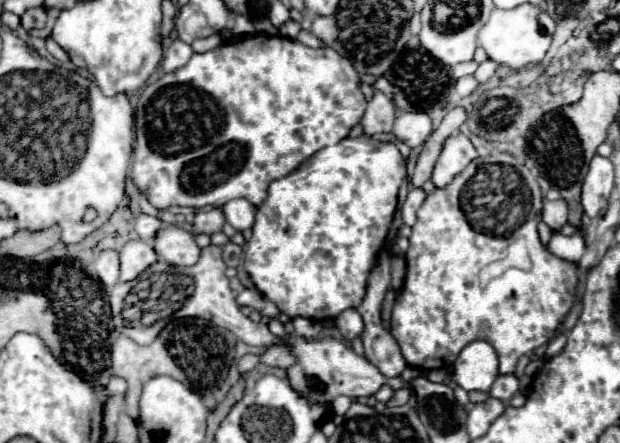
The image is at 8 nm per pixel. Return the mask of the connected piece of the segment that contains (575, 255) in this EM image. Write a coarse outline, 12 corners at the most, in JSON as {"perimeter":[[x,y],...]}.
{"perimeter":[[553,234],[547,246],[555,256],[579,262],[587,250],[581,234]]}

